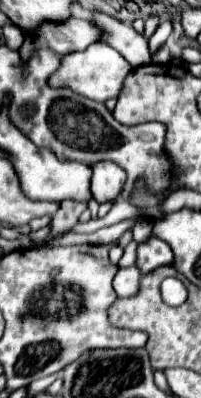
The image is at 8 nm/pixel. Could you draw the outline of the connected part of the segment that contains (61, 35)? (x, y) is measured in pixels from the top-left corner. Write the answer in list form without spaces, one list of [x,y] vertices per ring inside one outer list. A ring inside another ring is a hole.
[[[68,18],[66,22],[46,22],[40,26],[40,36],[46,38],[48,48],[58,52],[60,56],[86,50],[90,44],[96,44],[102,40],[104,30],[100,30],[96,24]]]

